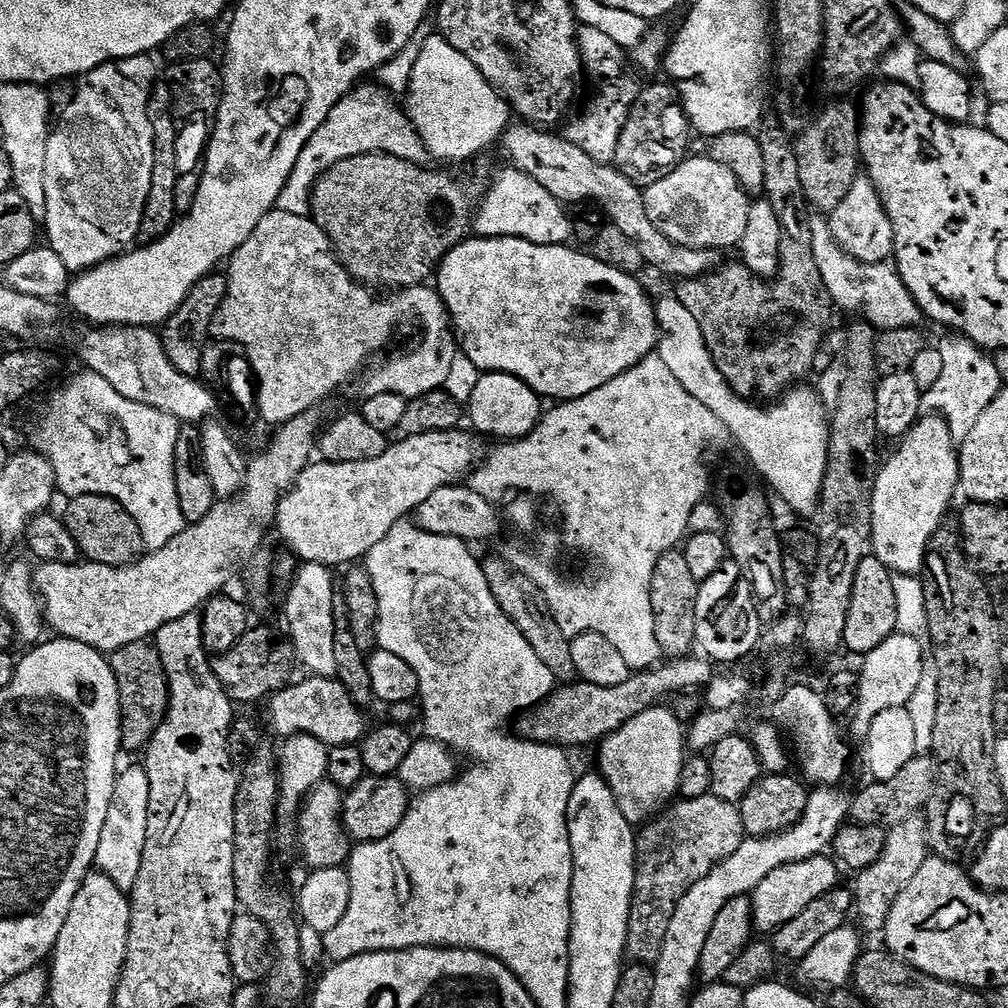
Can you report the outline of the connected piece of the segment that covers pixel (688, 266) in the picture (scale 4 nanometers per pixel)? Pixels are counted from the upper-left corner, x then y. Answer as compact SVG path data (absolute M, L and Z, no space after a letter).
M516 122L505 128L502 145L504 144L504 152L508 155L507 163L511 167L517 168L522 174L528 174L530 178L534 178L534 182L538 182L543 189L548 190L550 194L554 194L554 198L558 198L561 204L565 206L573 206L572 204L584 206L589 203L587 200L593 200L591 203L598 206L599 211L614 226L618 226L618 230L622 230L622 234L626 234L626 238L630 238L630 242L634 242L634 246L638 246L638 251L642 254L644 263L649 269L657 268L662 275L676 276L675 279L681 281L689 280L695 276L704 276L719 265L716 263L719 262L721 253L715 248L694 250L670 242L670 238L666 238L666 234L662 234L662 230L658 230L654 226L654 222L650 222L650 214L646 214L644 189L632 182L626 174L620 172L612 164L594 162L594 158L590 158L590 154L586 154L586 150L574 146L574 142L565 140L563 135L560 134L551 136L548 132L551 131L541 130L539 127L527 122Z

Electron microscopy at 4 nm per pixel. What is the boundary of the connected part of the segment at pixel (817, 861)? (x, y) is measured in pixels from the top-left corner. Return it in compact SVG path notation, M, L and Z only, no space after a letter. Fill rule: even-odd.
M821 854L811 856L802 862L790 862L786 866L778 866L762 882L758 882L756 891L751 893L752 923L755 931L760 934L771 934L777 932L790 918L798 918L810 902L825 896L833 888L841 883L841 869L831 855ZM765 932L765 933L764 933Z

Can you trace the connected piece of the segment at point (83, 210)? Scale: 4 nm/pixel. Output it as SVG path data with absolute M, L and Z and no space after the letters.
M109 62L103 64L102 67L94 69L93 72L87 72L79 81L76 97L74 102L70 102L70 106L66 106L66 110L55 121L54 127L48 133L48 141L46 142L46 218L42 221L42 228L48 231L47 247L54 250L54 254L58 254L58 258L62 258L62 262L66 262L69 273L79 274L87 272L89 268L97 268L99 264L105 264L107 260L116 260L125 250L131 249L137 243L140 236L140 227L142 226L142 214L146 210L146 198L150 198L150 178L154 174L154 130L150 130L150 114L148 113L148 92L145 89L134 86L134 82L130 82L130 78L126 78L120 72L119 67L115 63Z

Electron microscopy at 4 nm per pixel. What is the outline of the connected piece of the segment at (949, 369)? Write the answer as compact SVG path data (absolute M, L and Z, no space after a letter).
M948 334L938 344L942 354L942 378L930 391L923 393L922 404L929 413L939 414L948 421L952 431L952 439L962 442L970 430L974 430L974 422L982 418L982 410L998 398L1002 381L995 359L985 354L972 340L959 334Z

